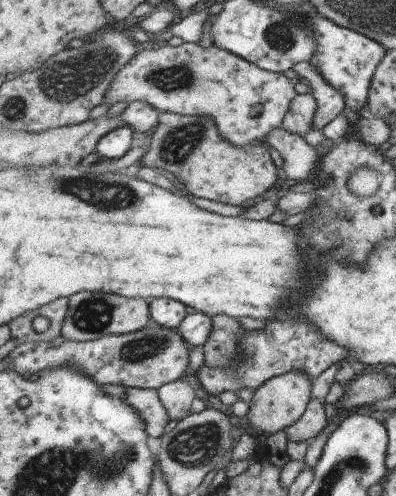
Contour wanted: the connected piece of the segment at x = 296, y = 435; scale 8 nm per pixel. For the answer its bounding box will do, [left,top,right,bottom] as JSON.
[287,398,327,443]

